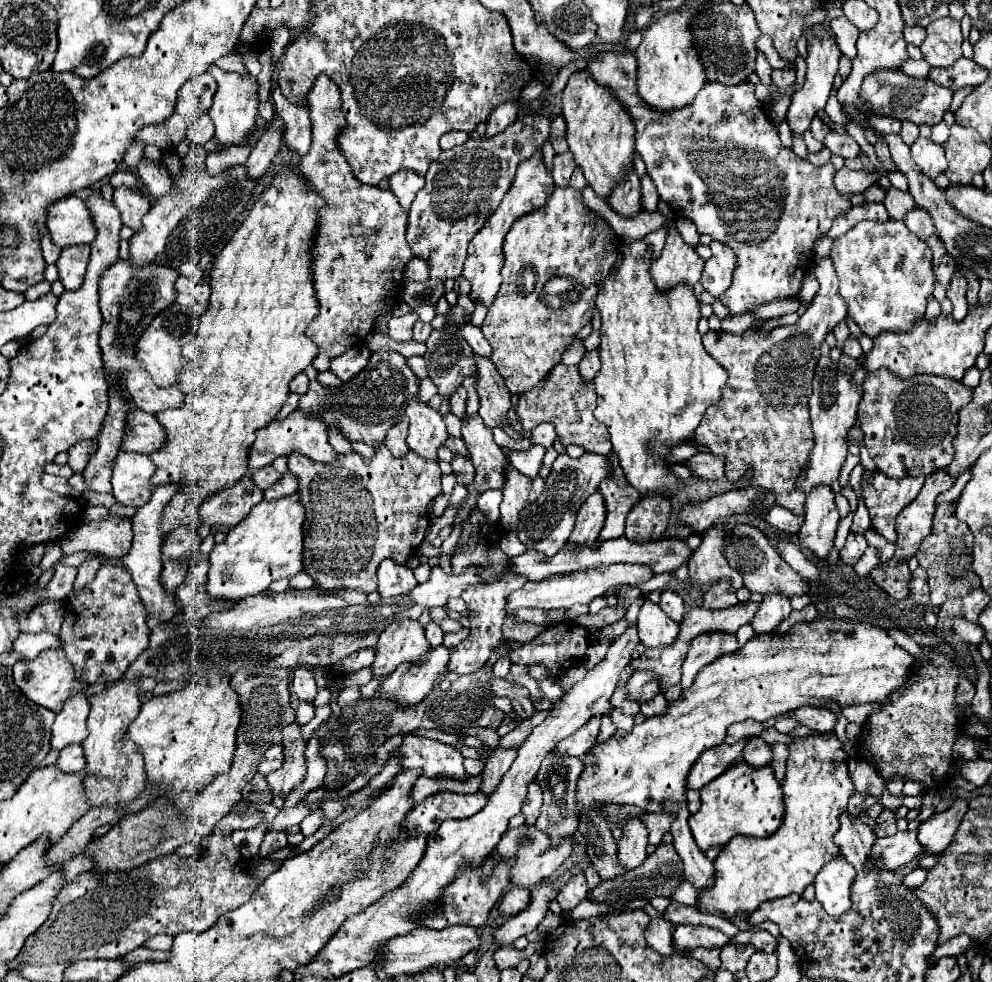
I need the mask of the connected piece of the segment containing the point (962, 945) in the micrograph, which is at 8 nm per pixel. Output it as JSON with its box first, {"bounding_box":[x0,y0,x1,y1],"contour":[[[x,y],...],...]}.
{"bounding_box":[931,935,971,965],"contour":[[[961,935],[961,937],[955,937],[955,939],[949,939],[947,943],[943,943],[943,945],[939,945],[937,947],[937,951],[933,951],[933,955],[931,955],[931,965],[935,965],[941,957],[945,957],[945,955],[961,955],[961,953],[965,953],[967,949],[969,949],[969,943],[971,943],[971,939],[967,937],[967,935]]]}

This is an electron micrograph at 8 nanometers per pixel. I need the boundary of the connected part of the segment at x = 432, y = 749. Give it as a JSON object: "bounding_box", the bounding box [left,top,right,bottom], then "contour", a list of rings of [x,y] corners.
{"bounding_box":[401,735,465,781],"contour":[[[405,735],[403,737],[403,763],[401,767],[407,769],[423,769],[427,777],[451,777],[465,781],[463,769],[463,755],[449,743],[425,739],[419,735]]]}

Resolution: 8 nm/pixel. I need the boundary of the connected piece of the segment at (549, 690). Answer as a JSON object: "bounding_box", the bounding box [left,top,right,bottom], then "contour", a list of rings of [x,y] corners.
{"bounding_box":[539,679,563,703],"contour":[[[543,679],[543,681],[539,681],[539,687],[551,699],[551,703],[557,703],[563,695],[563,689],[561,689],[557,679]]]}

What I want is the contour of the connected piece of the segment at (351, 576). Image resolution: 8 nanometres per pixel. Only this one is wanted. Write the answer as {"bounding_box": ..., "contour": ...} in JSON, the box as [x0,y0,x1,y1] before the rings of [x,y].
{"bounding_box":[287,445,441,593],"contour":[[[385,445],[377,447],[371,459],[355,451],[331,463],[317,463],[297,453],[291,453],[287,459],[289,471],[299,479],[297,495],[305,507],[303,569],[323,591],[355,589],[371,593],[377,589],[375,571],[381,559],[393,557],[397,563],[405,563],[423,543],[425,527],[429,527],[427,505],[441,493],[441,469],[435,461],[425,461],[411,451],[403,457],[393,457]]]}

